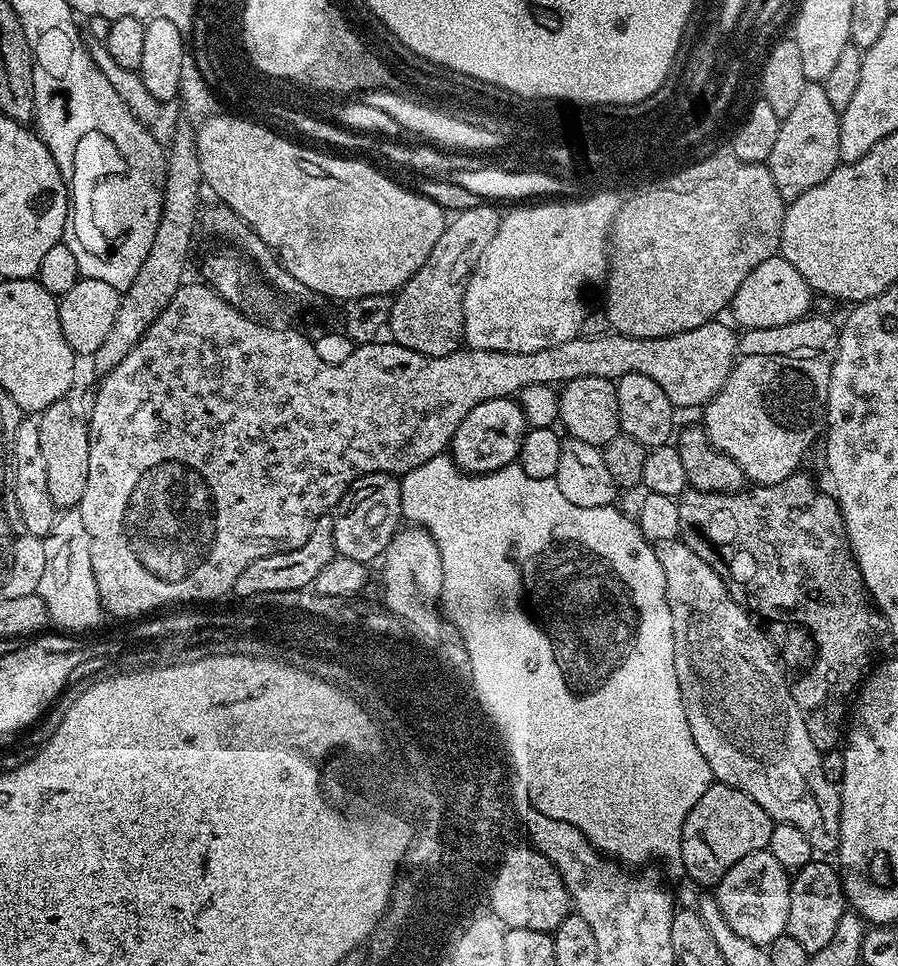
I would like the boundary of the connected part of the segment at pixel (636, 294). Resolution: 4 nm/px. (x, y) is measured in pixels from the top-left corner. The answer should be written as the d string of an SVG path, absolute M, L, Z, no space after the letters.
M727 155L726 164L692 164L683 169L682 178L677 178L669 185L661 186L655 191L640 195L637 199L628 203L624 212L616 220L616 246L610 252L608 266L608 323L611 331L620 333L621 336L630 338L658 338L659 336L676 336L679 332L694 330L706 322L717 319L720 311L727 309L732 303L734 294L738 294L738 286L746 282L746 274L754 270L754 266L762 266L766 258L777 255L780 250L782 238L782 222L786 202L782 194L778 194L778 186L774 186L774 178L770 174L767 163L755 164L754 162L742 162L737 156Z

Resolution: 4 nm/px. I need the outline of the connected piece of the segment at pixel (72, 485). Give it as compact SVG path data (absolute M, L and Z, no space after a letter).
M67 399L54 402L54 406L39 413L37 421L38 442L41 443L42 459L45 461L46 486L49 487L51 501L60 510L79 507L89 474L87 421L83 415L80 417L68 403Z

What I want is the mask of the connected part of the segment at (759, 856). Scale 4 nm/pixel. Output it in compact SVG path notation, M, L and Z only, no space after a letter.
M766 850L746 854L715 885L714 898L734 934L749 942L767 946L774 938L785 935L790 914L790 873Z

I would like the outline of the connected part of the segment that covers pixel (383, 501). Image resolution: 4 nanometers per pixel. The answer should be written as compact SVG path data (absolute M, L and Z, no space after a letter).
M375 472L358 478L334 509L334 546L337 556L345 556L364 565L379 561L402 524L400 480L391 472Z

